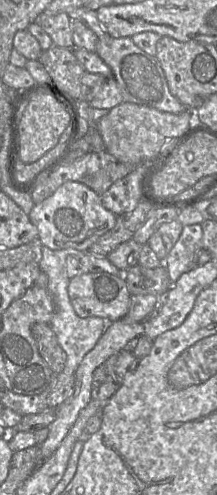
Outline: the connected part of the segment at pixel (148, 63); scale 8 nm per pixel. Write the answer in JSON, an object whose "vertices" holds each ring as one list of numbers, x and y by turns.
{"vertices":[[108,34,98,37,95,53,111,68,124,102,154,108,162,112,179,114,187,108,174,97,168,87,165,74,155,56,138,48,131,38,114,38]]}

